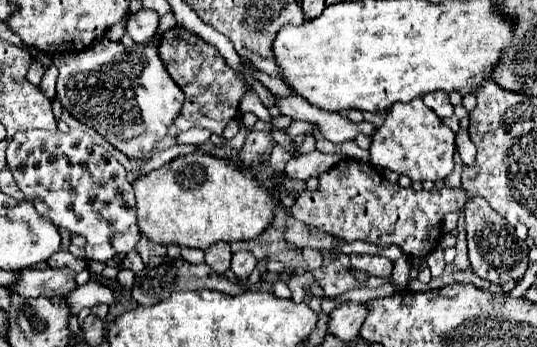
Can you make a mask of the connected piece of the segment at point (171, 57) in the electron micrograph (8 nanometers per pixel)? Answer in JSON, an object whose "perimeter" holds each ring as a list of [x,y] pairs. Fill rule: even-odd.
{"perimeter":[[[172,28],[172,30],[164,32],[160,46],[158,46],[158,54],[160,54],[170,78],[180,86],[180,90],[186,96],[184,106],[182,106],[178,118],[174,120],[174,124],[170,126],[168,134],[176,138],[180,132],[198,126],[198,128],[206,128],[212,134],[220,136],[224,132],[224,128],[228,126],[228,122],[238,116],[238,104],[246,90],[244,82],[224,62],[224,58],[220,56],[220,52],[214,46],[208,46],[206,42],[202,42],[200,36],[192,34],[190,30],[184,30],[184,28]]]}

